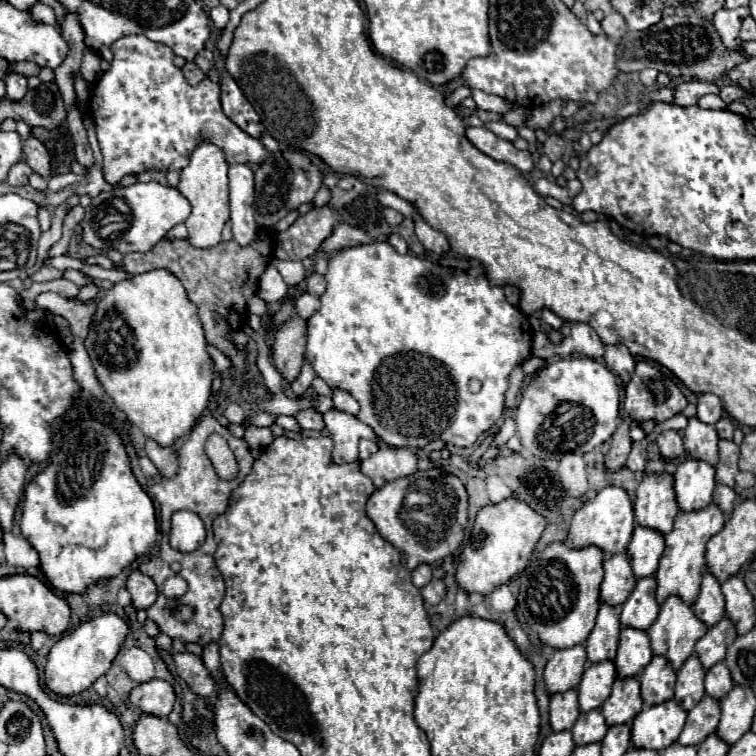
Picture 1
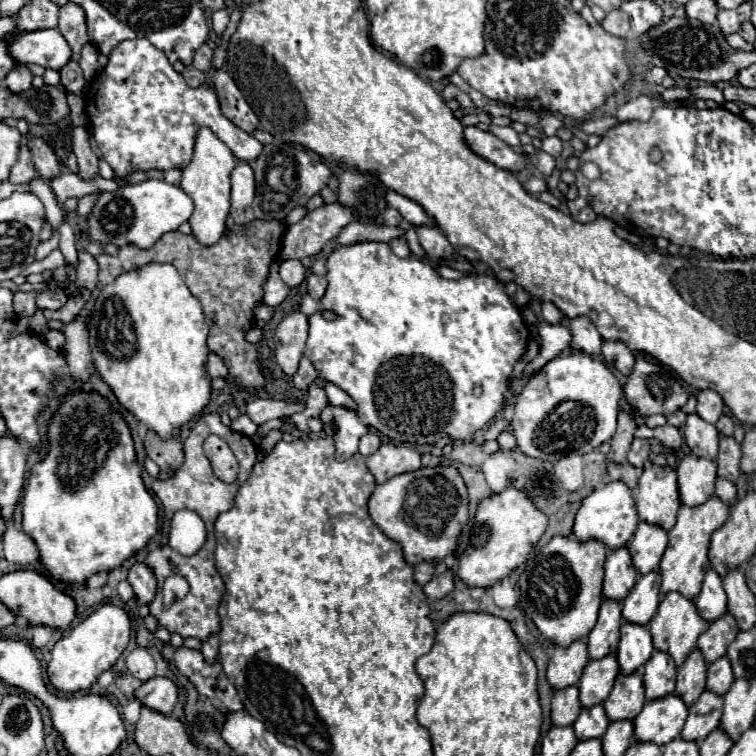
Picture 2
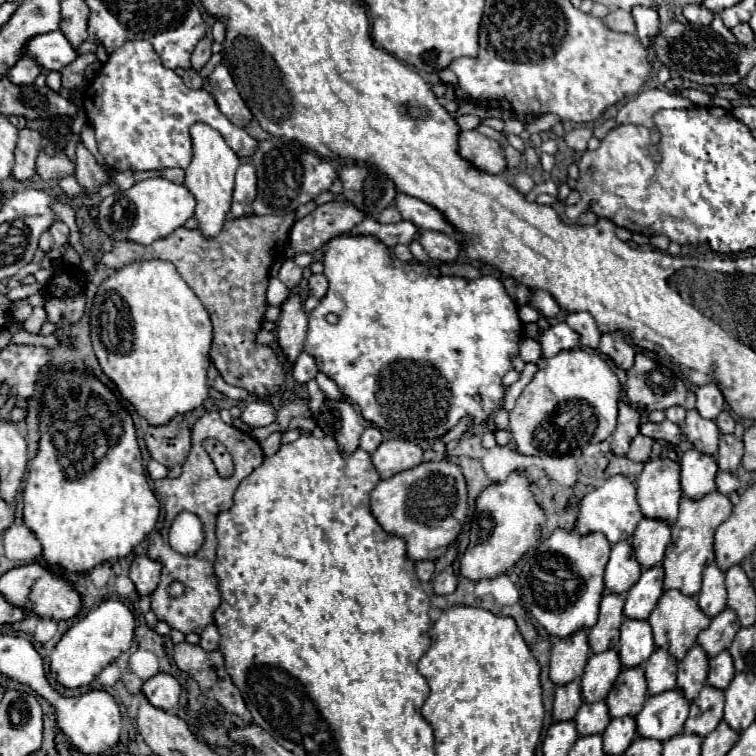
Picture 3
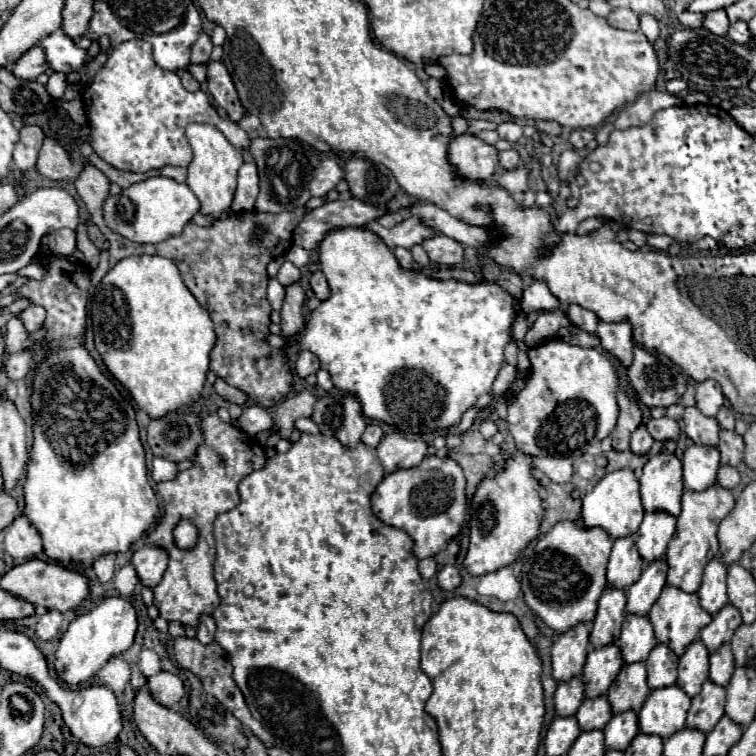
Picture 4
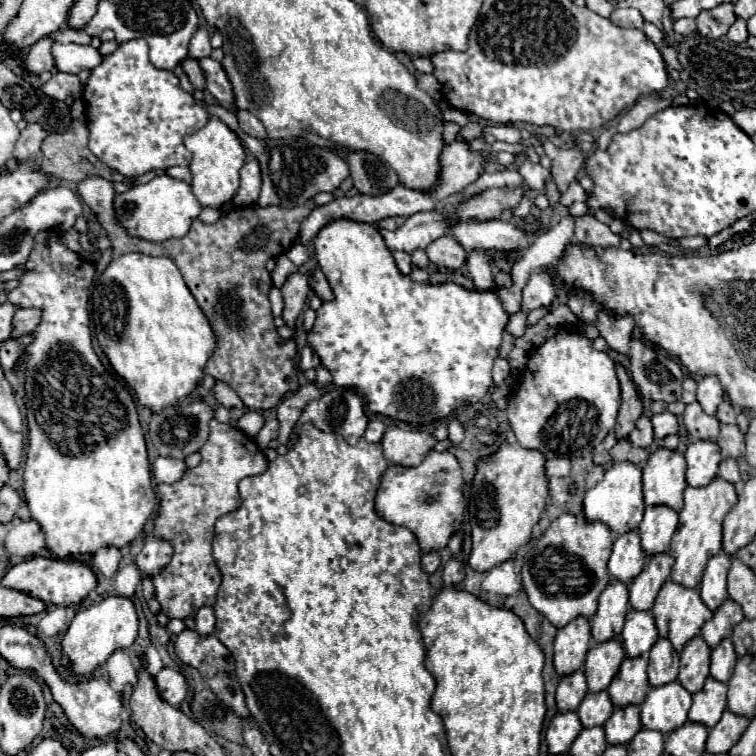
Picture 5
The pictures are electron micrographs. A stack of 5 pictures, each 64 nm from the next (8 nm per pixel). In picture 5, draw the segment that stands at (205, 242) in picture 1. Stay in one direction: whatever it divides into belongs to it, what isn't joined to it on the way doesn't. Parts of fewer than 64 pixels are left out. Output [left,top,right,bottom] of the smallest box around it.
[184,118,246,208]

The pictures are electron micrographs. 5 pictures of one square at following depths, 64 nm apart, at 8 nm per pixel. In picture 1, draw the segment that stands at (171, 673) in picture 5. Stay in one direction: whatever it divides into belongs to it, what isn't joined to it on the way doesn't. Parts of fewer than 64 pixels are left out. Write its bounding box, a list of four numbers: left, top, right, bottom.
[128,680,174,718]

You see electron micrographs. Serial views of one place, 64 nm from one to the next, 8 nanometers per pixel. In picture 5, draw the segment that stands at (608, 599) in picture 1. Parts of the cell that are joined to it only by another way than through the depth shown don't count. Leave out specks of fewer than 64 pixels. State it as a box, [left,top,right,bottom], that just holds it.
[608,532,646,584]

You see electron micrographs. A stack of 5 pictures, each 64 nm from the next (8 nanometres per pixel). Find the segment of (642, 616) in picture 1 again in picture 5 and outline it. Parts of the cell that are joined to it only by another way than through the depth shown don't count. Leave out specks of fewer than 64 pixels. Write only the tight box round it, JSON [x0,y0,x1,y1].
[628,554,672,610]

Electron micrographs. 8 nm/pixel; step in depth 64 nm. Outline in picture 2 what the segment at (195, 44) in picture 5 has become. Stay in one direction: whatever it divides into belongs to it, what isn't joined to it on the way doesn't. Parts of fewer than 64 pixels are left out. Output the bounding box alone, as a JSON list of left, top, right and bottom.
[194,44,212,72]

